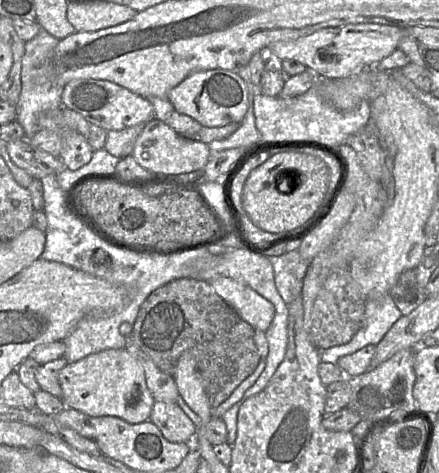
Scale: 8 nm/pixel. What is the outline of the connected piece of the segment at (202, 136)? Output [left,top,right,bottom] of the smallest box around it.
[164,110,239,144]

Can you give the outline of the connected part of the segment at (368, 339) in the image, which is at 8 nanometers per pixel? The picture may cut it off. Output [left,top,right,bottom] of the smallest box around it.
[319,294,403,364]

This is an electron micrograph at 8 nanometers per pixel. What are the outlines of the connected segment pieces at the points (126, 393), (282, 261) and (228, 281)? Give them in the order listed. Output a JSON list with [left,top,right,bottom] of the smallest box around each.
[[59,348,155,424],[269,249,309,305],[208,276,275,331]]

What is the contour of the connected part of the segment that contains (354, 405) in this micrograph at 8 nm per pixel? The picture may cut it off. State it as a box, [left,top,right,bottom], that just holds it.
[346,350,416,431]

